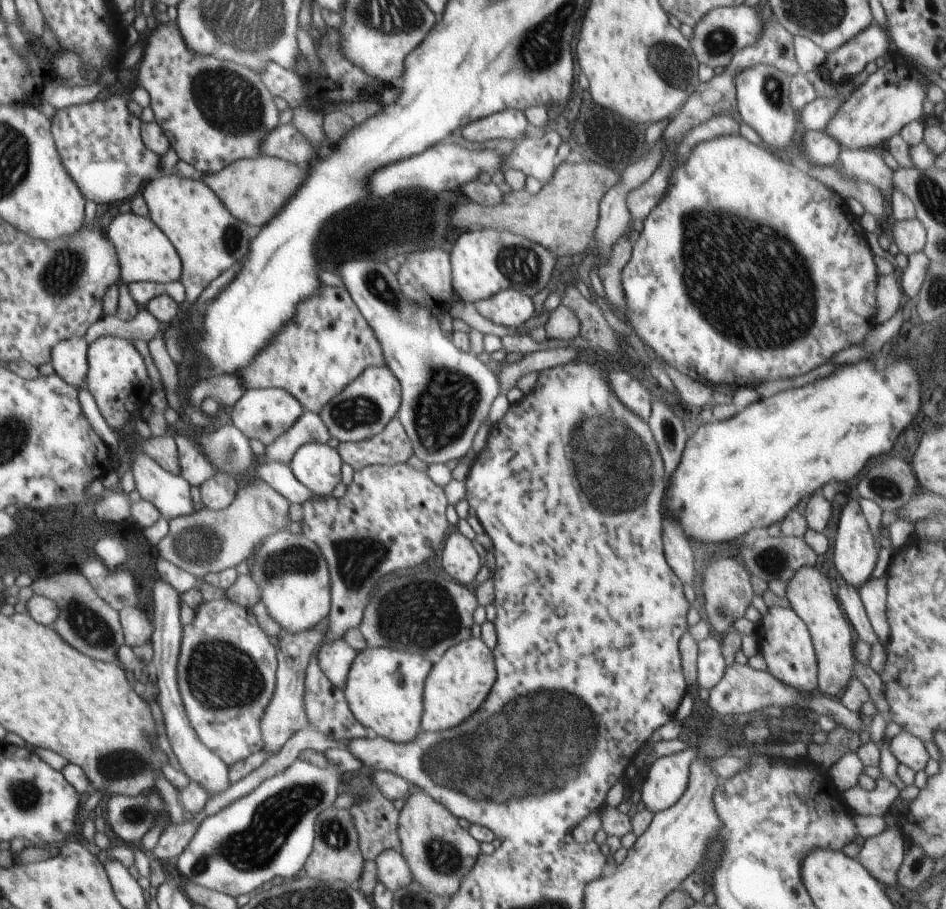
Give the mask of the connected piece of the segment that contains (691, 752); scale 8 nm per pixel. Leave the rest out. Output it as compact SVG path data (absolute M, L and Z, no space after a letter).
M687 748L652 762L639 793L646 810L655 815L671 808L680 800L689 782L689 768L696 758L696 750Z

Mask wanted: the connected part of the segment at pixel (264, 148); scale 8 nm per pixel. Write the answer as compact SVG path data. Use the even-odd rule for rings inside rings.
M282 124L276 126L260 146L260 155L274 156L290 163L304 166L304 162L316 160L316 150L310 140L306 140L296 126Z

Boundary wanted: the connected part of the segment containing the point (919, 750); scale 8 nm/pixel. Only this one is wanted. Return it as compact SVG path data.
M904 731L892 738L890 752L898 763L916 772L925 769L930 758L925 743L910 732Z

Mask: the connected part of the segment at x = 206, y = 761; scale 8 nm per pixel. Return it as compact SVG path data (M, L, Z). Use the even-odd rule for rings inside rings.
M158 580L152 590L154 598L154 625L151 643L154 650L152 661L147 666L153 674L154 683L159 692L152 698L160 706L164 714L166 734L172 746L172 751L186 776L192 781L200 784L208 796L222 794L231 786L229 780L230 767L220 756L214 754L208 746L202 743L197 735L193 724L189 720L189 714L185 708L185 700L181 694L179 682L179 662L182 641L182 624L180 624L180 594L174 586L170 586L164 580Z

